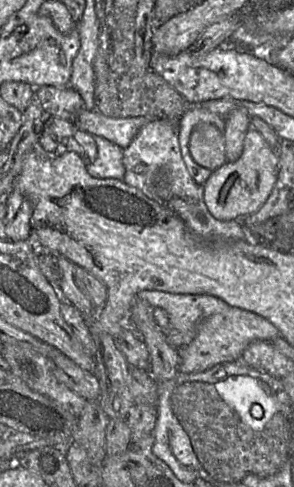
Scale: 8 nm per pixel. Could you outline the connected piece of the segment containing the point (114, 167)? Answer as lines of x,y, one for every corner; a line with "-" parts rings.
93,136
96,146
96,158
86,164
87,172
94,178
116,179
123,181
125,167
122,167
123,149
101,137

